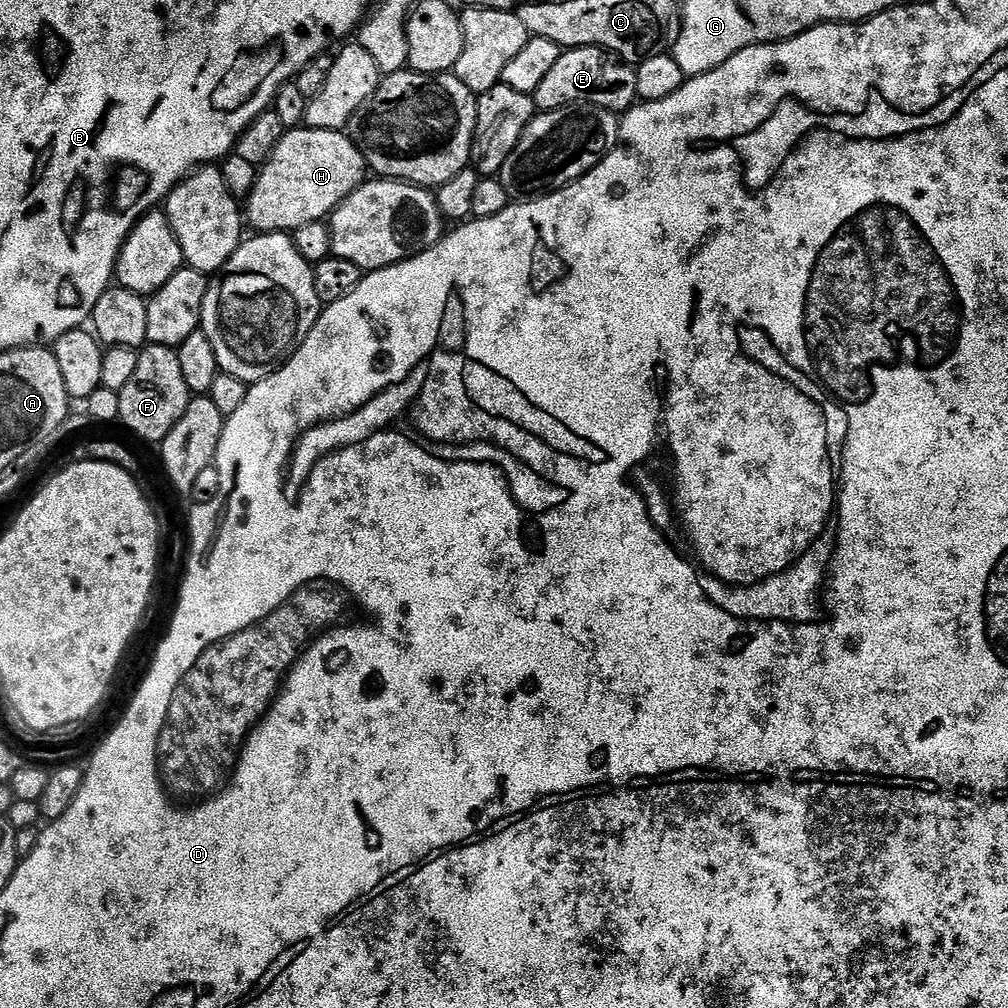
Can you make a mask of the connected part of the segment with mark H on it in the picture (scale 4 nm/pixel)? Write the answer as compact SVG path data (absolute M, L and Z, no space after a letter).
M301 126L285 131L282 142L274 150L274 154L268 159L256 173L256 185L246 198L246 220L249 225L256 227L257 233L283 232L295 233L296 229L307 224L321 223L325 218L331 217L336 207L351 194L355 188L365 183L366 165L364 156L358 150L358 146L352 137L343 131L314 130L307 126Z

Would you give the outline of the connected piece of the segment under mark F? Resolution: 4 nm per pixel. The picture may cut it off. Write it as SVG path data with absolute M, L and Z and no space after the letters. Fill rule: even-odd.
M148 344L139 349L138 367L130 382L122 386L120 393L120 419L134 435L148 444L159 445L174 430L174 426L186 414L186 406L192 401L193 393L186 386L182 375L182 362L175 348Z

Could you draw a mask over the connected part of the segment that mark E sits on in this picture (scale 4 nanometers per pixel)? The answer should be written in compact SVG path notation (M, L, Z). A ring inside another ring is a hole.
M570 48L561 51L558 62L538 86L534 99L540 112L593 104L595 108L623 114L637 103L637 90L636 68L616 53L605 52L603 48Z

